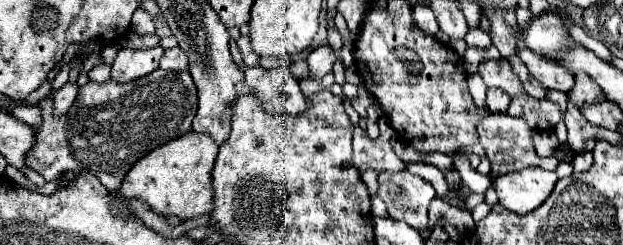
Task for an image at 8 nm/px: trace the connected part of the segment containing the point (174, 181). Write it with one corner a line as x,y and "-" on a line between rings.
195,131
181,135
181,139
173,139
145,155
145,159
139,159
129,169
129,175
125,175
119,195
125,199
139,199
147,203
157,215
175,215
181,221
209,213
213,209
211,169
217,151
219,147
209,135

